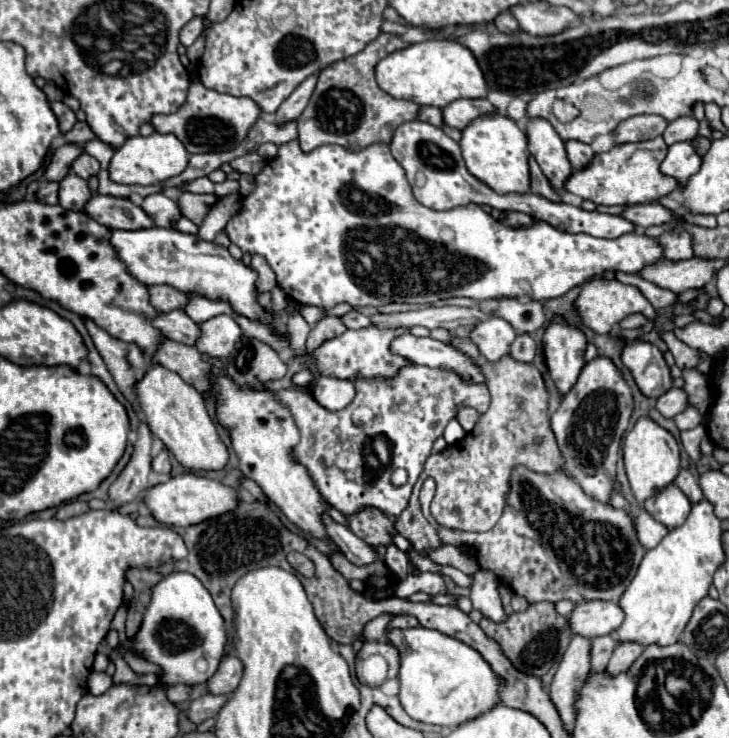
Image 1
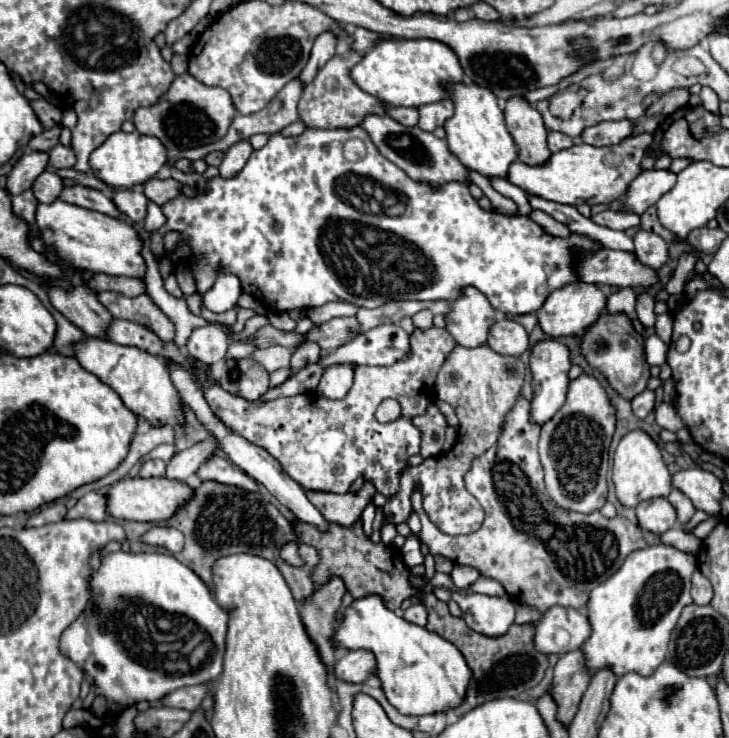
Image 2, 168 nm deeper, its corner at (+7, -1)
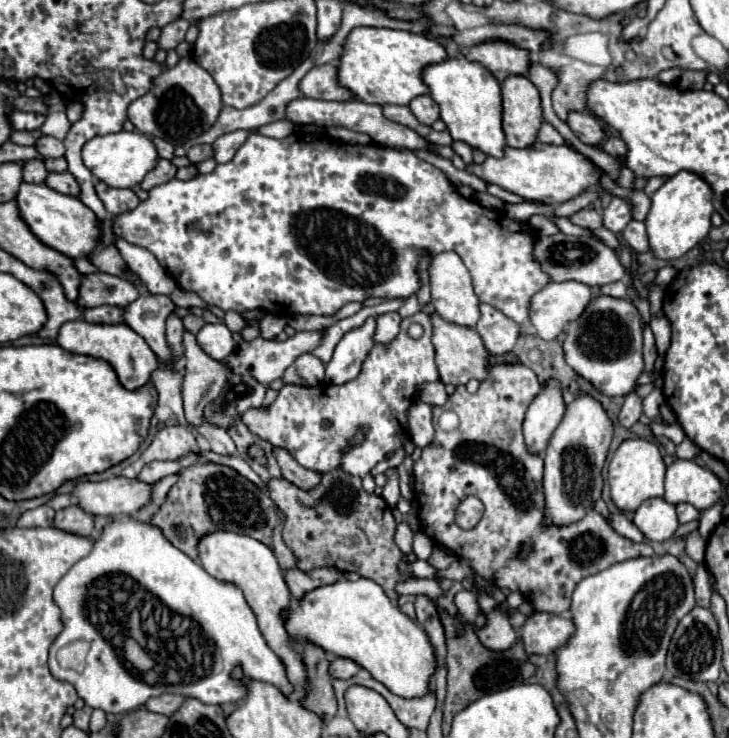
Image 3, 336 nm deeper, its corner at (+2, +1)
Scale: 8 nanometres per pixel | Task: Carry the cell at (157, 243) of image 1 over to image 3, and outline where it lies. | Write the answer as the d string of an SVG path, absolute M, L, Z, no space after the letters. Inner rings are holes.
M22 181L16 193L16 203L20 219L30 227L30 231L38 237L38 241L48 245L50 249L56 249L58 253L64 253L70 259L86 257L96 249L96 239L100 233L96 215L76 197L56 193L54 189L48 189L48 185L44 183L32 185Z

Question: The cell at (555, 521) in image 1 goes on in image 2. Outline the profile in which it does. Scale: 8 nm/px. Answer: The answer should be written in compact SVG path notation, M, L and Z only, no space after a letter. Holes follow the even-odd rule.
M521 397L505 419L499 443L493 449L485 451L481 457L473 459L473 467L467 473L467 489L485 507L485 521L479 531L471 535L457 535L457 537L441 533L423 511L421 491L412 493L412 509L419 515L421 525L423 525L421 539L427 543L433 555L443 555L457 565L475 567L483 577L491 577L499 581L505 587L507 595L539 609L541 613L545 613L553 605L583 609L587 605L587 595L591 595L593 587L603 583L603 579L609 579L611 575L615 575L615 571L619 571L627 555L631 555L637 549L645 549L647 541L641 533L641 527L631 523L627 517L617 515L609 519L609 517L603 517L601 511L593 511L589 515L563 511L551 501L551 497L547 495L543 465L537 451L539 431L541 427L533 423L531 419L529 403Z

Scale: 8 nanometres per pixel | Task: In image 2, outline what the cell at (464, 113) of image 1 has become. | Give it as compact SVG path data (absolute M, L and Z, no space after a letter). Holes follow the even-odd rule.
M443 99L443 101L437 101L437 103L421 105L419 115L421 115L419 127L423 131L435 131L453 115L453 103L451 103L451 99Z

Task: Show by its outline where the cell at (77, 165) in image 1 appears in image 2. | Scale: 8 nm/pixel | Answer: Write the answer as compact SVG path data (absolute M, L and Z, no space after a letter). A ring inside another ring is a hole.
M57 145L49 151L49 165L53 169L71 169L75 165L75 151L71 151L69 147Z

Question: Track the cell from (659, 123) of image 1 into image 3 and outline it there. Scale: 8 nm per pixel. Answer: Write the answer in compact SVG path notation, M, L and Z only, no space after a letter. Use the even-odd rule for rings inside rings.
M570 111L568 119L566 119L568 127L572 129L572 133L586 145L598 145L604 137L602 125L598 119L594 119L592 115L586 113L578 113L578 111Z

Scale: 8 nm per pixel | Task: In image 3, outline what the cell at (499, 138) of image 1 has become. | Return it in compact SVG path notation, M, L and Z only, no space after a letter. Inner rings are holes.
M462 51L448 55L440 63L426 65L422 81L430 89L430 97L440 107L440 119L446 123L452 139L464 141L474 149L482 149L486 155L502 157L506 147L502 131L502 97L500 81L476 61L468 61Z

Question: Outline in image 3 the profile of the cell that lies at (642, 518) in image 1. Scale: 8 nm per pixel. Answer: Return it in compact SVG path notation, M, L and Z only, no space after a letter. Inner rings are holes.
M692 531L692 533L686 537L686 553L688 553L696 563L702 563L704 547L706 547L706 541L704 541L696 531Z

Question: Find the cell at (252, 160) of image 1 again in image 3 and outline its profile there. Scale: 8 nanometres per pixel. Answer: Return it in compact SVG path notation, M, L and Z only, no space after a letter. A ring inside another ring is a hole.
M194 145L186 151L186 157L190 159L190 163L200 163L204 159L210 159L212 157L212 147L210 145Z

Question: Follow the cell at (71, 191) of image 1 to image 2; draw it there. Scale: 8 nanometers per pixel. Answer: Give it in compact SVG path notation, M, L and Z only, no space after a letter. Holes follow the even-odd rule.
M45 171L35 179L33 193L39 199L39 203L55 203L63 191L63 179L55 171Z

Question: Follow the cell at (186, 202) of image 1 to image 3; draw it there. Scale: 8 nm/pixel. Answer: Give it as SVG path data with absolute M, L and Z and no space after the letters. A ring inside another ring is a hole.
M158 159L156 167L146 173L146 177L144 177L144 181L140 183L140 187L148 191L148 189L152 189L152 187L156 187L156 185L162 185L162 183L174 179L174 177L176 177L176 167L174 167L168 159Z

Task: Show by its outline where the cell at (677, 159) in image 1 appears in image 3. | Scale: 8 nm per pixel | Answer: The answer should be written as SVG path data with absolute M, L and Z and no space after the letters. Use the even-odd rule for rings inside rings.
M612 197L610 205L602 211L602 215L604 215L604 227L612 233L620 233L626 227L626 223L632 219L630 205L620 197Z

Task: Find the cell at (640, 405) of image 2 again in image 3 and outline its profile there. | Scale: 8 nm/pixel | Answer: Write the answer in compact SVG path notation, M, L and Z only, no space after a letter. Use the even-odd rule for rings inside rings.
M634 391L626 395L626 401L624 401L624 405L620 409L620 415L618 415L618 421L620 421L622 427L632 427L640 419L640 415L642 415L642 405L640 403L642 403L642 399Z

